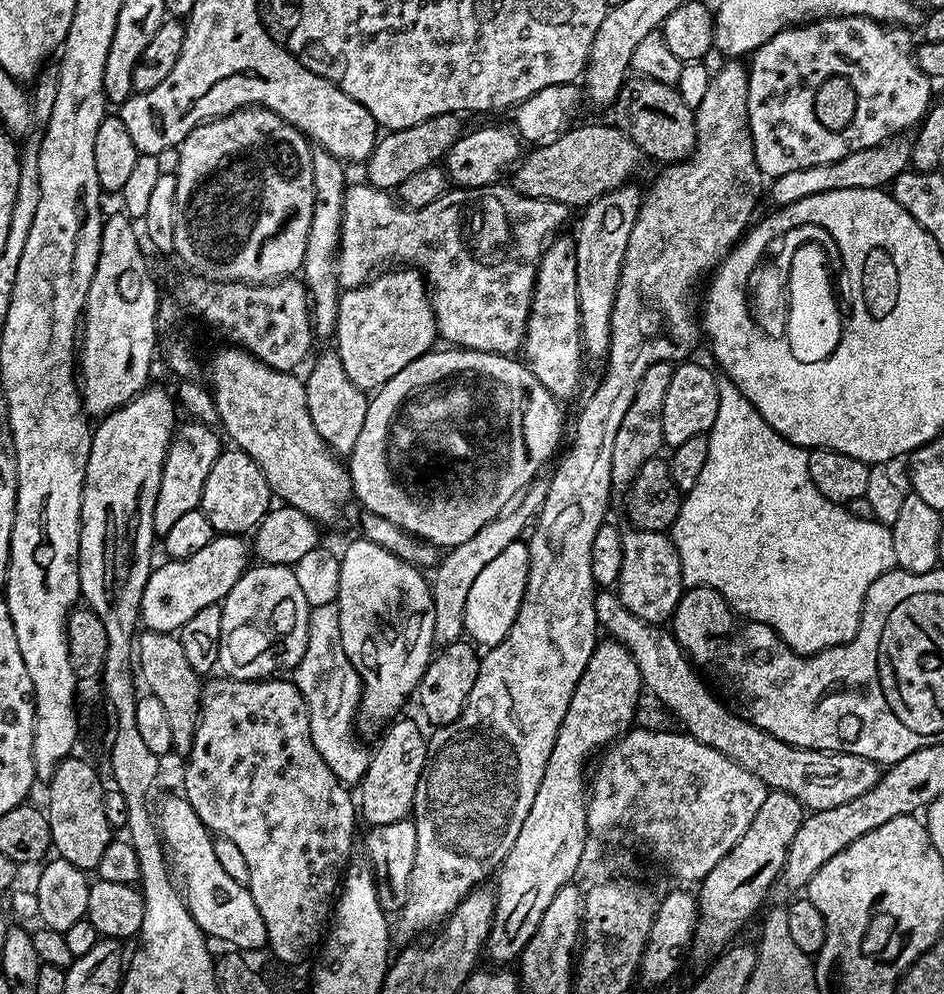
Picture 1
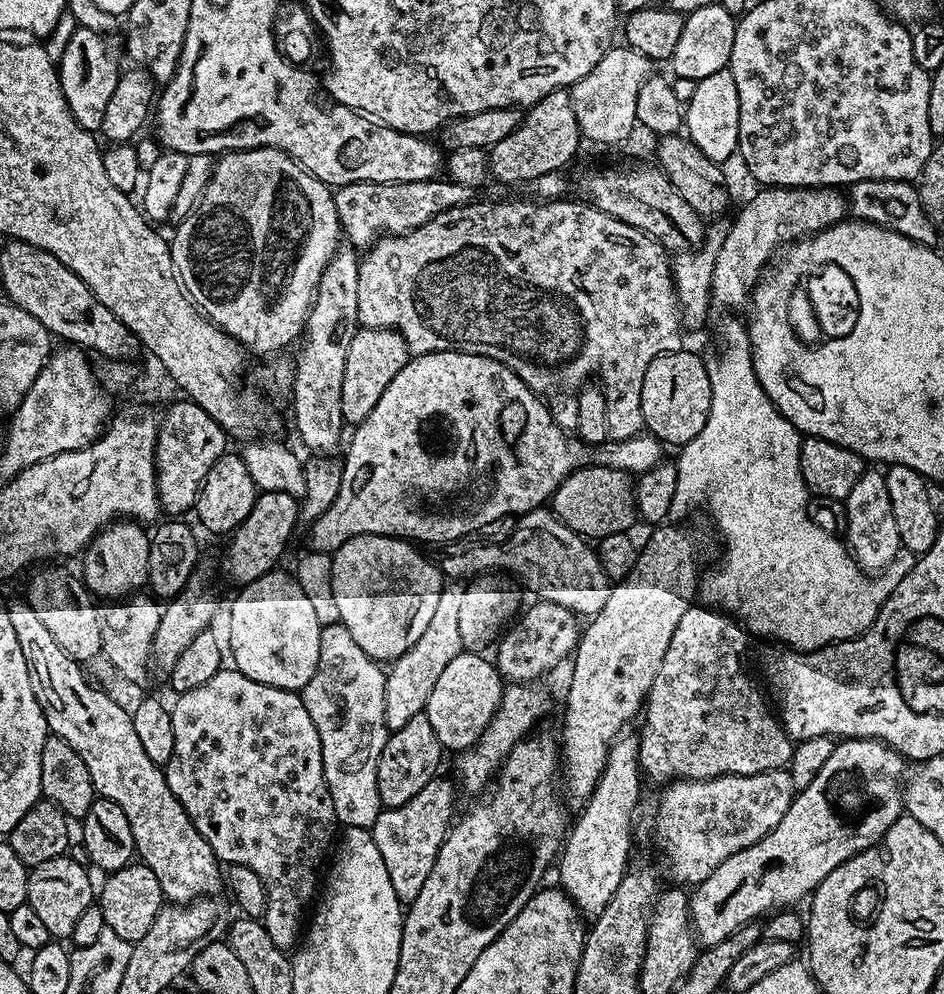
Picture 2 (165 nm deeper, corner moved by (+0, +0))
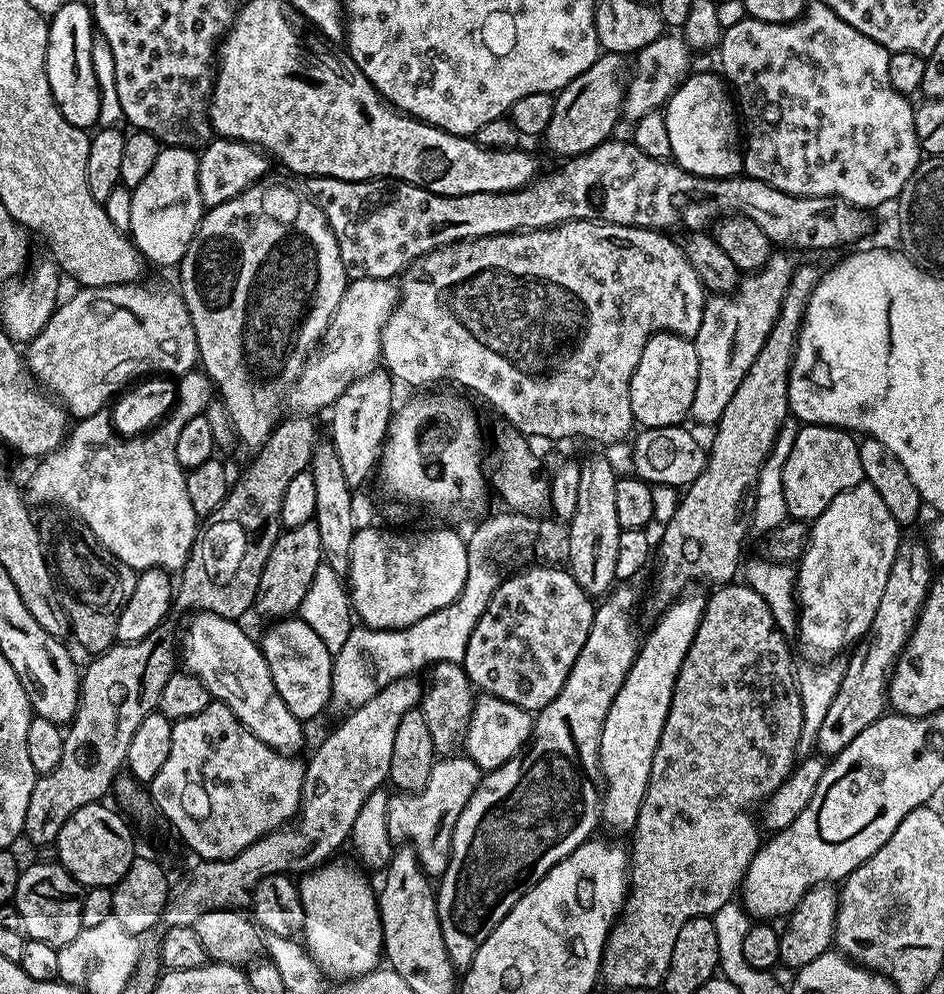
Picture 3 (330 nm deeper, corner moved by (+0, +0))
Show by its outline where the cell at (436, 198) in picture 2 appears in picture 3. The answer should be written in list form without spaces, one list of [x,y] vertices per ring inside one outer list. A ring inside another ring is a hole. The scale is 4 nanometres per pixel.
[[[610,138],[594,150],[584,152],[580,156],[571,157],[567,159],[562,168],[556,172],[552,172],[546,176],[539,175],[537,179],[533,180],[524,188],[518,188],[514,191],[508,192],[479,192],[478,194],[462,194],[461,196],[439,196],[425,188],[419,188],[416,184],[405,184],[404,181],[395,178],[381,178],[378,180],[339,180],[338,178],[330,178],[329,176],[313,176],[307,181],[308,188],[306,187],[307,195],[315,204],[320,207],[322,214],[326,214],[330,230],[334,234],[334,238],[338,242],[338,250],[342,254],[342,266],[344,272],[347,274],[349,281],[361,280],[362,278],[374,278],[375,280],[392,280],[399,277],[404,269],[408,267],[412,261],[430,254],[434,250],[438,250],[447,244],[459,244],[466,240],[475,240],[478,237],[496,236],[502,233],[528,231],[530,229],[551,228],[554,225],[564,224],[570,220],[599,220],[601,223],[613,223],[618,225],[634,225],[636,228],[655,228],[657,230],[668,230],[670,226],[678,225],[683,219],[686,223],[692,224],[697,220],[700,224],[711,225],[713,222],[729,215],[739,214],[750,218],[754,222],[758,222],[758,226],[762,226],[762,234],[766,234],[766,238],[770,238],[773,245],[788,246],[784,244],[793,244],[796,248],[836,248],[839,244],[852,244],[855,240],[860,240],[872,228],[872,220],[867,211],[863,208],[857,208],[854,204],[848,204],[845,200],[838,200],[835,196],[791,196],[782,190],[778,190],[774,186],[770,186],[764,182],[758,182],[752,176],[739,175],[727,176],[724,180],[708,180],[704,176],[695,176],[690,174],[683,167],[672,160],[660,160],[650,158],[648,154],[643,154],[636,144],[630,140],[616,140],[617,138]],[[684,195],[684,202],[680,204],[672,203],[672,198],[680,198]]]

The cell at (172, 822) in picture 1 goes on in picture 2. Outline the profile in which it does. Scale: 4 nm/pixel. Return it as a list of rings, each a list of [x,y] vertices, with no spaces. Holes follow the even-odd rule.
[[[26,602],[7,605],[10,626],[14,626],[14,634],[18,636],[18,646],[22,646],[22,658],[26,658],[26,666],[30,674],[30,682],[34,694],[38,698],[38,706],[42,706],[42,714],[48,723],[51,735],[62,738],[78,750],[78,758],[86,762],[86,770],[90,774],[92,791],[97,797],[118,802],[130,822],[130,831],[134,833],[136,856],[147,868],[154,870],[154,878],[158,878],[158,886],[162,886],[165,901],[172,904],[191,904],[194,900],[202,900],[206,896],[219,893],[222,888],[222,864],[217,860],[214,850],[210,850],[210,842],[198,834],[194,822],[186,814],[184,807],[174,798],[170,786],[164,777],[164,768],[150,760],[142,748],[141,739],[134,730],[132,712],[116,700],[111,700],[106,693],[94,685],[88,684],[84,677],[81,661],[70,658],[58,642],[50,635],[50,630],[42,626],[38,614]]]

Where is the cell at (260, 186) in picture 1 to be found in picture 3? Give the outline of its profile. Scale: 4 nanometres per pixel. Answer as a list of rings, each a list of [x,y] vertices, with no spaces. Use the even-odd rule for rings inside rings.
[[[261,182],[252,184],[242,194],[222,202],[218,206],[208,208],[200,220],[192,241],[178,265],[180,271],[180,284],[178,291],[184,297],[188,313],[194,326],[194,334],[200,351],[199,367],[206,373],[212,382],[213,389],[218,393],[218,400],[224,404],[228,412],[229,422],[235,432],[235,439],[251,450],[259,450],[268,441],[268,436],[276,428],[281,419],[280,404],[288,399],[288,391],[292,384],[304,371],[308,357],[312,355],[324,331],[328,329],[330,318],[334,310],[338,310],[338,302],[342,302],[342,294],[350,281],[342,266],[342,254],[338,250],[338,242],[328,225],[326,214],[303,191],[295,192],[288,184],[268,184]]]

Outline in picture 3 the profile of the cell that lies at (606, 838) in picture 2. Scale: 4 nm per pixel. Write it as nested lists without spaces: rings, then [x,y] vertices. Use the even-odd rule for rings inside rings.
[[[700,586],[685,588],[669,608],[655,617],[656,625],[652,633],[645,640],[643,637],[637,647],[634,662],[606,714],[600,735],[600,774],[603,784],[600,820],[603,827],[605,824],[624,834],[631,833],[636,827],[638,810],[650,782],[652,759],[662,738],[662,726],[666,726],[666,714],[670,714],[678,670],[682,670],[690,642],[694,640],[694,634],[698,634],[708,601],[703,590]]]

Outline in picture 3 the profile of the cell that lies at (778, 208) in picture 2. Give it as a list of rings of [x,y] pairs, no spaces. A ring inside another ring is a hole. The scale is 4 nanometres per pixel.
[[[784,250],[773,251],[764,268],[745,275],[740,287],[731,294],[712,294],[704,301],[702,326],[694,338],[698,354],[698,386],[694,390],[691,419],[700,424],[715,424],[722,418],[722,410],[730,406],[734,390],[746,378],[758,350],[766,342],[778,314],[782,310],[782,298],[790,286],[790,278],[796,271],[797,261],[788,260]]]

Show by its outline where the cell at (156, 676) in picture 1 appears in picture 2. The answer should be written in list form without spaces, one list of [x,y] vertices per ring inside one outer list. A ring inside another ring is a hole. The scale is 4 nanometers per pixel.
[[[132,594],[127,598],[117,599],[109,608],[101,607],[100,630],[102,646],[100,647],[103,659],[112,663],[112,668],[120,676],[125,676],[132,684],[140,684],[150,672],[152,659],[152,643],[154,634],[158,632],[158,622],[162,611],[161,605],[151,595]]]

